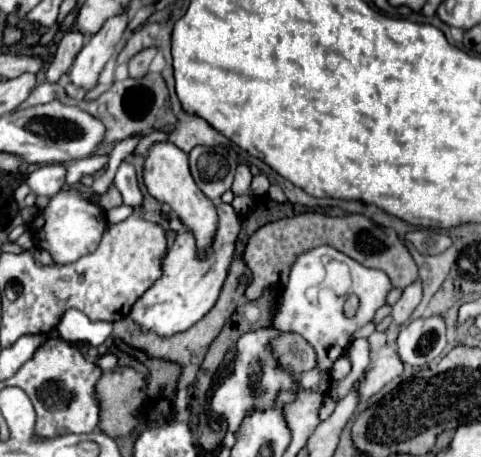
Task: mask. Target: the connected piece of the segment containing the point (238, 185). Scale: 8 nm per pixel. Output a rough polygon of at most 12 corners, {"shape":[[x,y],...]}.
{"shape":[[238,165],[232,185],[234,195],[250,193],[248,165]]}

